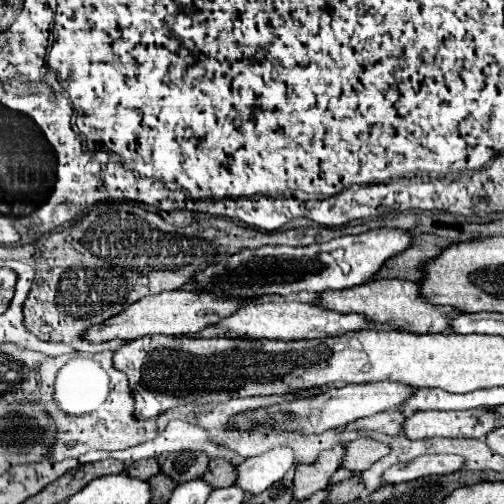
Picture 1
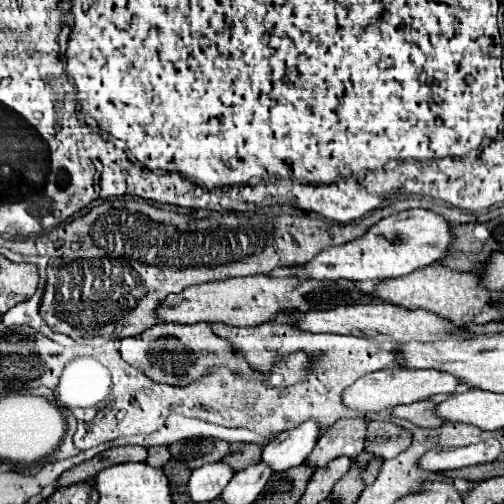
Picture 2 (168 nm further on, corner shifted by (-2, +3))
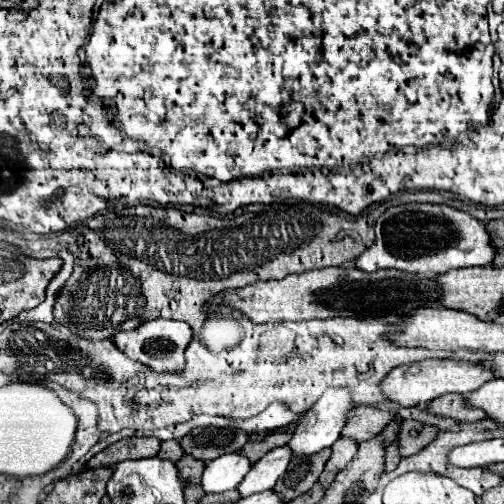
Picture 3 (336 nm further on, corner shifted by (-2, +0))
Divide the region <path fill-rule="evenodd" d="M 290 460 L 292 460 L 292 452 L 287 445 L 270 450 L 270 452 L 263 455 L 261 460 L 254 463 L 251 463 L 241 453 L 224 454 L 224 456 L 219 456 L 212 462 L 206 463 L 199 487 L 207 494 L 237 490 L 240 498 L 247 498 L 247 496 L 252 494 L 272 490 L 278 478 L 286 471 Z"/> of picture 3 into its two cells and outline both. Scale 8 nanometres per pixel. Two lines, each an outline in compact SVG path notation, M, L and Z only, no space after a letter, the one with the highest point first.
M286 445L270 450L261 460L252 463L251 471L237 485L240 498L272 490L278 478L286 471L290 460L292 452Z
M241 453L224 454L206 463L200 480L200 489L207 494L236 490L246 474L251 471L252 463Z

